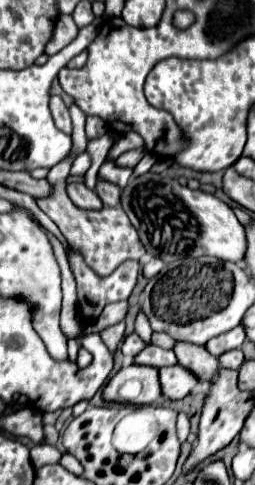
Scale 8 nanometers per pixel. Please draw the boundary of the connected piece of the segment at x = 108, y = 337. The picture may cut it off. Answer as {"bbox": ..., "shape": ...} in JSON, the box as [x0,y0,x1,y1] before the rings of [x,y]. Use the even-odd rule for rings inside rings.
{"bbox":[100,323,124,353],"shape":[[[118,323],[118,325],[112,325],[112,327],[104,329],[104,331],[100,333],[100,337],[102,337],[104,345],[108,347],[108,351],[114,353],[116,347],[118,347],[118,343],[120,343],[122,337],[124,337],[124,323]]]}

